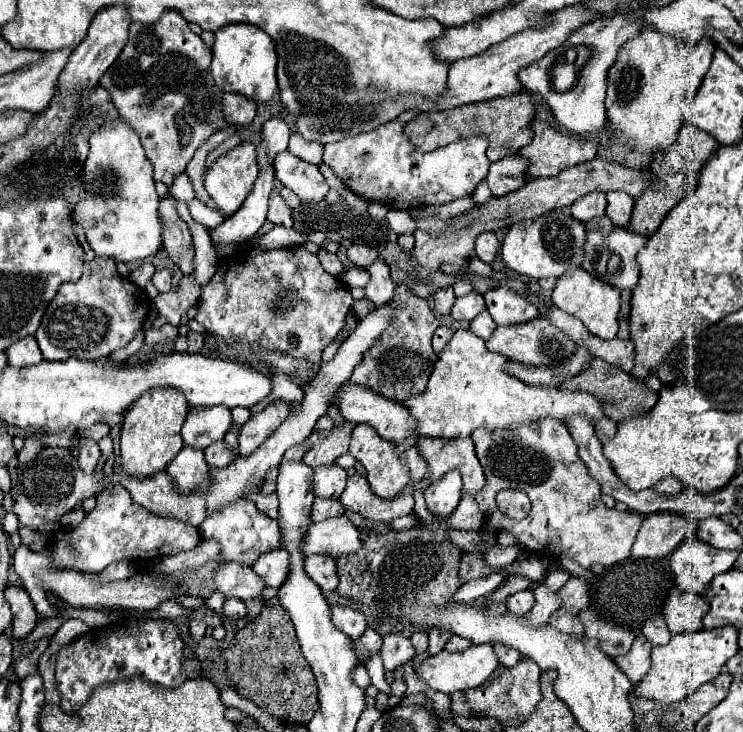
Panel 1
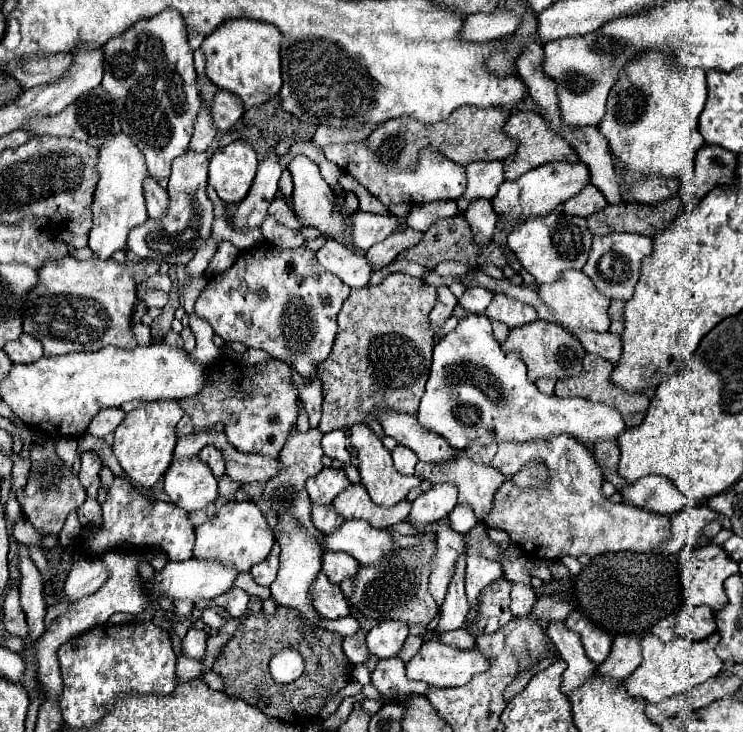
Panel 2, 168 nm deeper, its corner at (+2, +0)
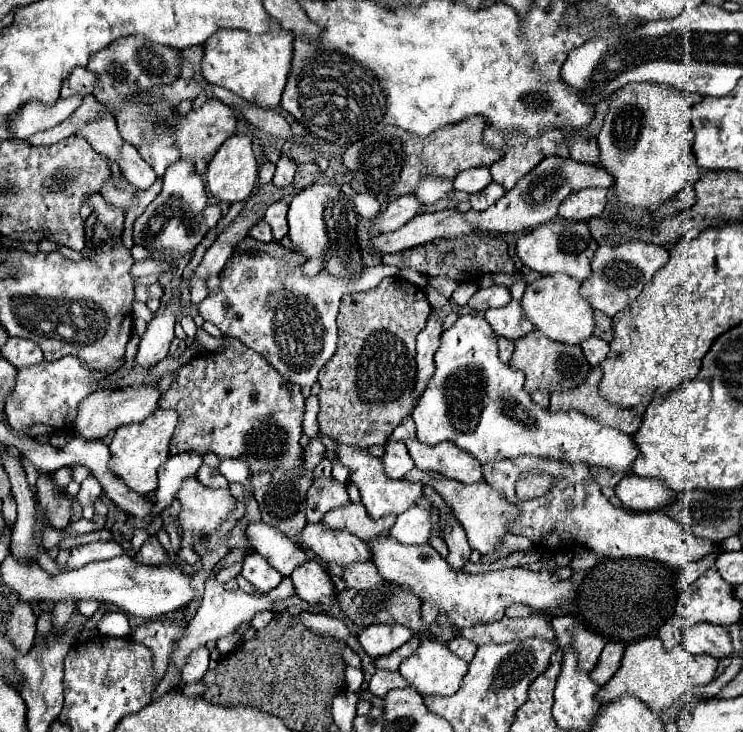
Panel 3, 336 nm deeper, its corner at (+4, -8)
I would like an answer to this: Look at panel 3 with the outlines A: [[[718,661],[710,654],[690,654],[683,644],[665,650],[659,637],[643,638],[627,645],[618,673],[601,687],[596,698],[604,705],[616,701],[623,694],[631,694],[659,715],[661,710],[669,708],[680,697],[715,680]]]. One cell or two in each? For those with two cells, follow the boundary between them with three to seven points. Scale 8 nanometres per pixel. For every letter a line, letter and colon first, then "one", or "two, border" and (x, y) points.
A: one

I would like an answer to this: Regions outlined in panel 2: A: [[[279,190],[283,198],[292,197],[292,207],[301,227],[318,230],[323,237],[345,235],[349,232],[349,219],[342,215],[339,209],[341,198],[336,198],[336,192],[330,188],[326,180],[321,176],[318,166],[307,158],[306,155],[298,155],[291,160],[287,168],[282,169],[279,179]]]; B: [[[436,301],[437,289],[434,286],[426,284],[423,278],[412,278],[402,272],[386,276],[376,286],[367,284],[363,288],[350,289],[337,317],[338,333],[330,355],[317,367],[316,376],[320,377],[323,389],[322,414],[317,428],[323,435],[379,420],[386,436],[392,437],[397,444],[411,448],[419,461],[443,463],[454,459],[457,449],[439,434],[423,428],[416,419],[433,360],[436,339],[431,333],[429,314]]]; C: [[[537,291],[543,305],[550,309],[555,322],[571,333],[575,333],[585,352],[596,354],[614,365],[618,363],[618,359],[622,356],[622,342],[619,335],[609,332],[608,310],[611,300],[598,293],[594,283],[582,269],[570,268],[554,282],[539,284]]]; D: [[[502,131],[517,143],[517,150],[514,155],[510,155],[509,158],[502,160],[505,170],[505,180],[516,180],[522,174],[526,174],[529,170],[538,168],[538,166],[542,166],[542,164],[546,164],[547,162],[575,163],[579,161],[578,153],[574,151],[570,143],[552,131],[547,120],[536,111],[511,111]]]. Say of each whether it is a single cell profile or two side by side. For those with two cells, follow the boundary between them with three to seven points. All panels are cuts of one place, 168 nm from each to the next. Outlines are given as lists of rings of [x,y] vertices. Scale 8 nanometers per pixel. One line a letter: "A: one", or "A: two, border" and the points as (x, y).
A: two, border (287, 168), (292, 181), (292, 196)
B: two, border (415, 415), (413, 413), (386, 410), (378, 415), (378, 419)
C: two, border (608, 331), (600, 332), (577, 329), (574, 332)
D: one

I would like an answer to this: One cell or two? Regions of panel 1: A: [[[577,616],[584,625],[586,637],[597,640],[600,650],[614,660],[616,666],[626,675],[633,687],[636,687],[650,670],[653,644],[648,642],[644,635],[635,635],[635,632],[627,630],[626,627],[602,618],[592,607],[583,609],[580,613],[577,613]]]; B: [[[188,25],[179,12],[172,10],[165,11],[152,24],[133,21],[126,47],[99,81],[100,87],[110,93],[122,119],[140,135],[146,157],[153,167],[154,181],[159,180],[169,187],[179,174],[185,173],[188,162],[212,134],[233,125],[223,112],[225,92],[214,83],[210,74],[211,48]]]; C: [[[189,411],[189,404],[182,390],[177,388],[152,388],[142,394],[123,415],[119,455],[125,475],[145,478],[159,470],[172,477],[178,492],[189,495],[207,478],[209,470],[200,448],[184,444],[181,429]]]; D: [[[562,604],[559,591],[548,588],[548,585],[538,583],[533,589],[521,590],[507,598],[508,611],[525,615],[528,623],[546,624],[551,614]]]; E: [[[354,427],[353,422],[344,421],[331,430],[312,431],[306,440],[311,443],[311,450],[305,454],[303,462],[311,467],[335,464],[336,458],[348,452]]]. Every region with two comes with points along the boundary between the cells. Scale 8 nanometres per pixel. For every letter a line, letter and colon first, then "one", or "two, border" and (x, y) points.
A: two, border (637, 635), (628, 652), (617, 655), (613, 659)
B: one
C: two, border (184, 444), (174, 457), (165, 469)
D: two, border (533, 589), (534, 603), (530, 611), (525, 615)
E: one

